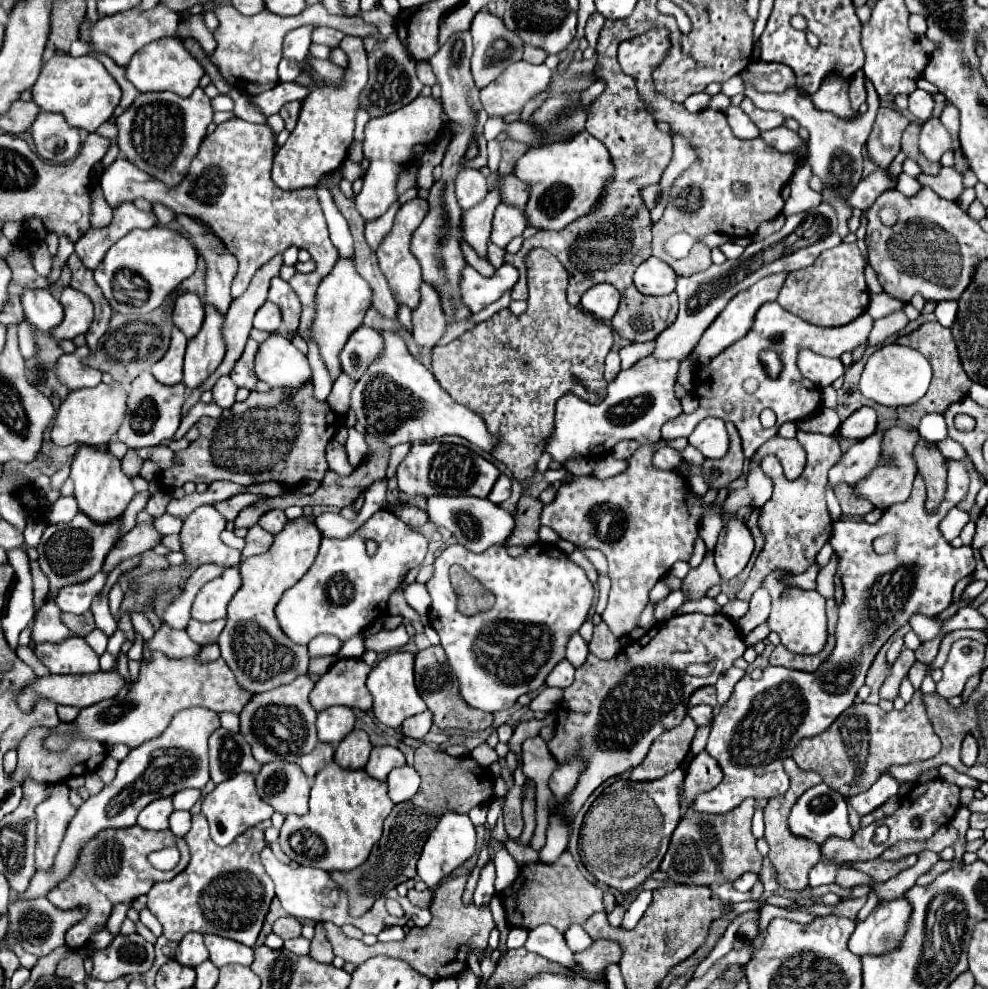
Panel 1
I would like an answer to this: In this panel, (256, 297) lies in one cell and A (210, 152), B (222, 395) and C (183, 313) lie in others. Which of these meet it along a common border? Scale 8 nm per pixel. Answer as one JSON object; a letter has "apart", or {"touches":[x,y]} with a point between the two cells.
{"A":{"touches":[254,274]},"B":{"touches":[217,379]},"C":"apart"}

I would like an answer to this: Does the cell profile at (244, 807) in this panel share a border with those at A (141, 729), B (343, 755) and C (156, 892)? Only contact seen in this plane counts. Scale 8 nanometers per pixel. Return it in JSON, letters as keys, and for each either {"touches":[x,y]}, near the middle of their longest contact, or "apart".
{"A":"apart","B":"apart","C":{"touches":[214,840]}}

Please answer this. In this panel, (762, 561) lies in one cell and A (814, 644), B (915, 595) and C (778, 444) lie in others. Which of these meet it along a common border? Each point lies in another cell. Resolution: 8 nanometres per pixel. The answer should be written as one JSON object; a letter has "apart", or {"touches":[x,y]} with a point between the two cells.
{"A":{"touches":[774,571]},"B":{"touches":[831,531]},"C":{"touches":[781,464]}}

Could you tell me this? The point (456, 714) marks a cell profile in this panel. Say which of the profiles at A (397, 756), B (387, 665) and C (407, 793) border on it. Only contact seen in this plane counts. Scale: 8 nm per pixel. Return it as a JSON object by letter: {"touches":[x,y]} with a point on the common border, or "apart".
{"A":"apart","B":{"touches":[416,684]},"C":"apart"}

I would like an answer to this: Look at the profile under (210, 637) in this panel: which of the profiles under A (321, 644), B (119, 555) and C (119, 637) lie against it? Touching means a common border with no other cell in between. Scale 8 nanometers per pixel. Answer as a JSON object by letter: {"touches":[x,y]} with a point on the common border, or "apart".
{"A":"apart","B":"apart","C":"apart"}

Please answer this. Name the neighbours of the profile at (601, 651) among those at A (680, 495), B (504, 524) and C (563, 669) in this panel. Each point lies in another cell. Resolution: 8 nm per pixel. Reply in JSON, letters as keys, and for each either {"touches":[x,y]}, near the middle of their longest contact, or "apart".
{"A":{"touches":[610,630]},"B":"apart","C":"apart"}

